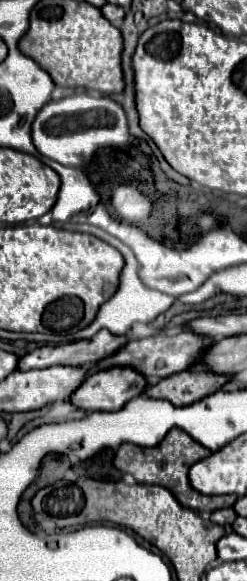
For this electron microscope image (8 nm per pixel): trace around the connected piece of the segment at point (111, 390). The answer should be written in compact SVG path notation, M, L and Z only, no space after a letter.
M112 367L88 375L80 387L70 395L70 403L86 413L92 411L116 411L128 403L128 399L142 395L146 379L124 367Z

